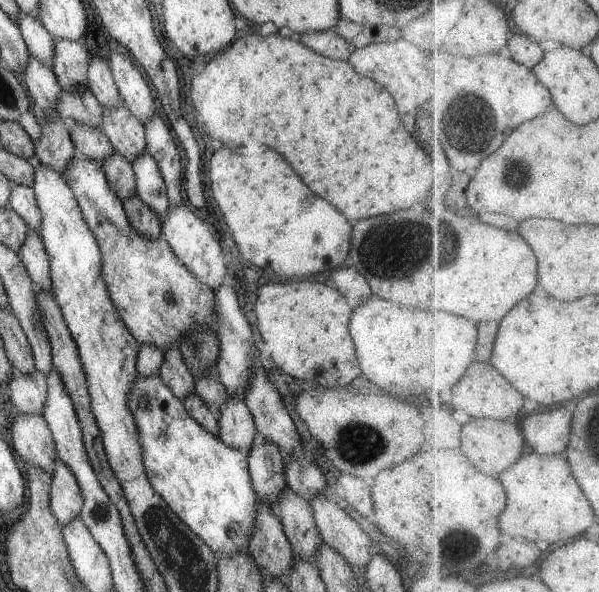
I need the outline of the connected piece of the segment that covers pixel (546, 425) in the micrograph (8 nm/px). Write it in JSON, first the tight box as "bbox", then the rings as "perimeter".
{"bbox":[525,408,573,455],"perimeter":[[[567,408],[551,412],[528,413],[525,435],[528,444],[541,455],[564,455],[568,453],[573,434],[573,412]]]}

